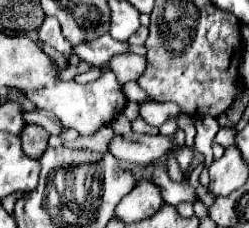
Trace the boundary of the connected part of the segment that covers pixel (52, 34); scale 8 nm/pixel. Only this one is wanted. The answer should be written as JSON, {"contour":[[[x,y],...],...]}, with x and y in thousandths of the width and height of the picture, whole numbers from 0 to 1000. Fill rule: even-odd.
{"contour":[[[189,75],[181,101],[165,110],[165,127],[157,127],[157,180],[165,180],[173,197],[213,206],[229,232],[245,232],[245,241],[261,241],[261,250],[277,250],[277,241],[293,232],[285,197],[261,189],[261,162],[245,154],[237,101],[229,101],[221,83],[205,83],[205,75]]]}

